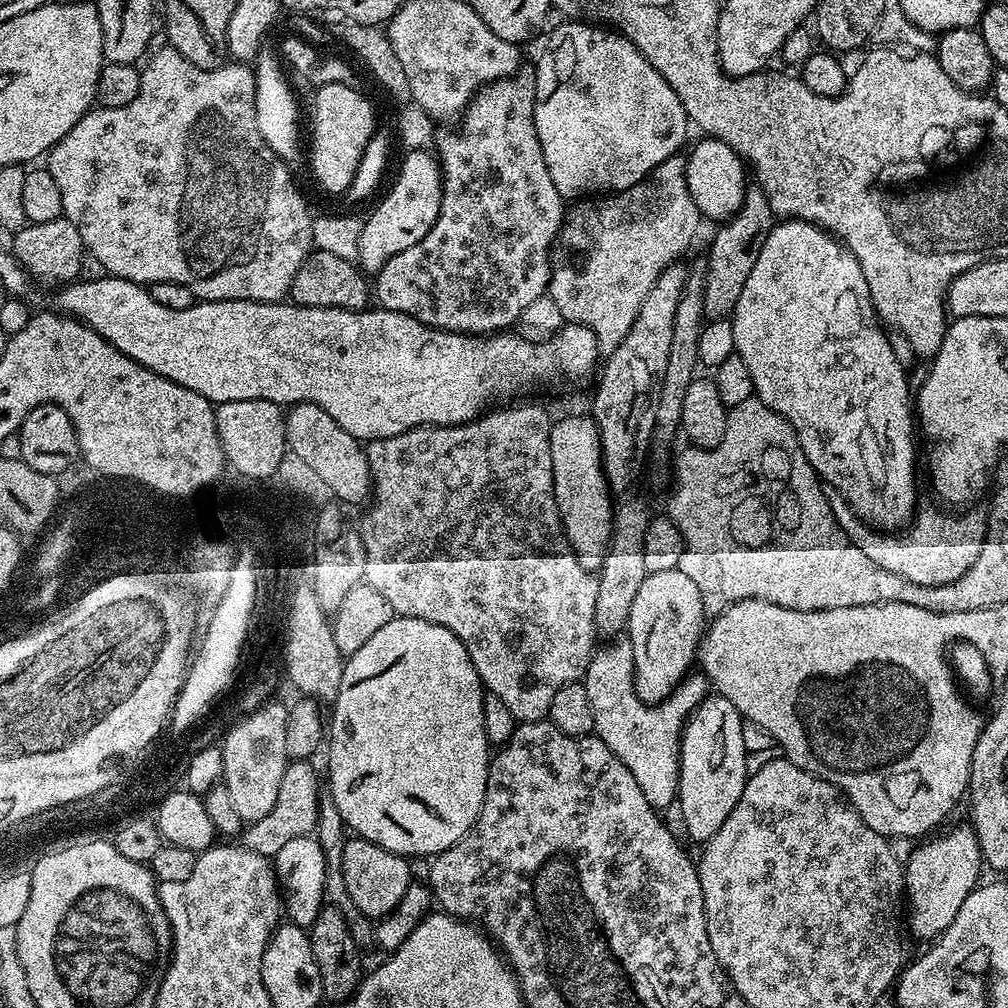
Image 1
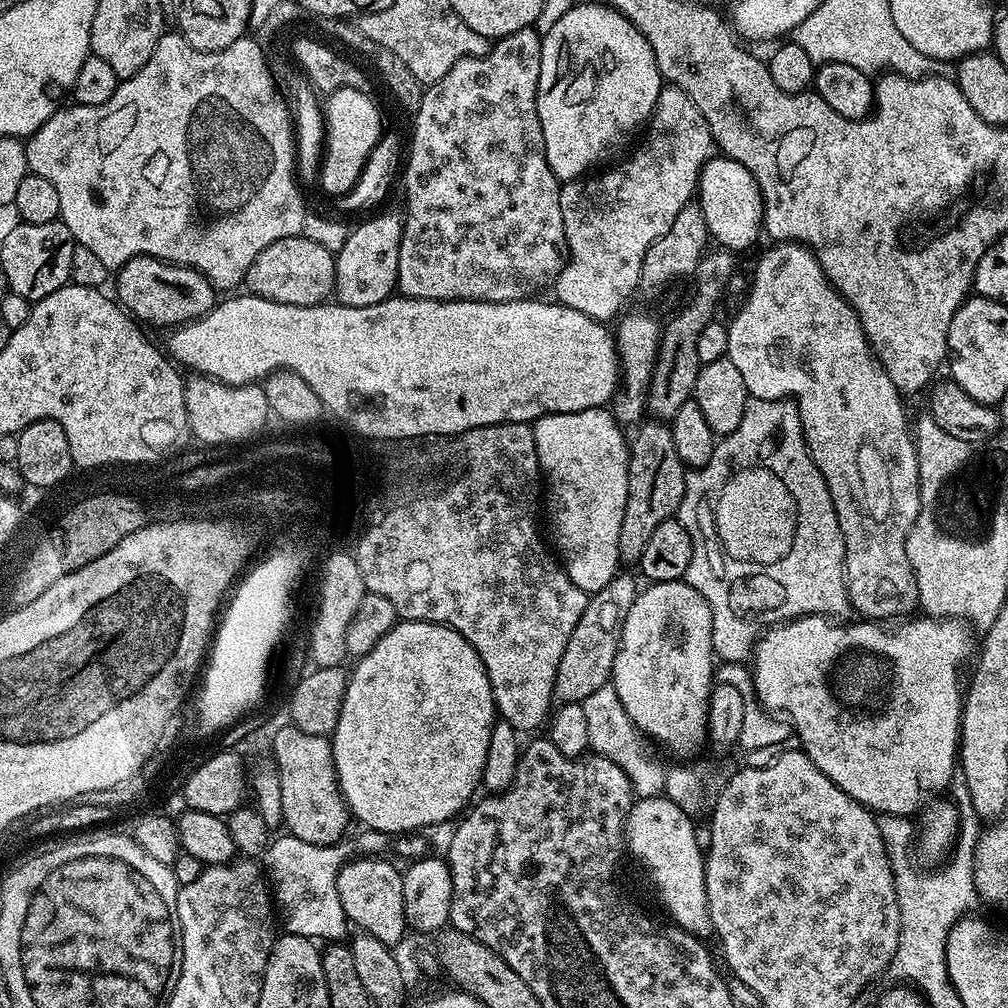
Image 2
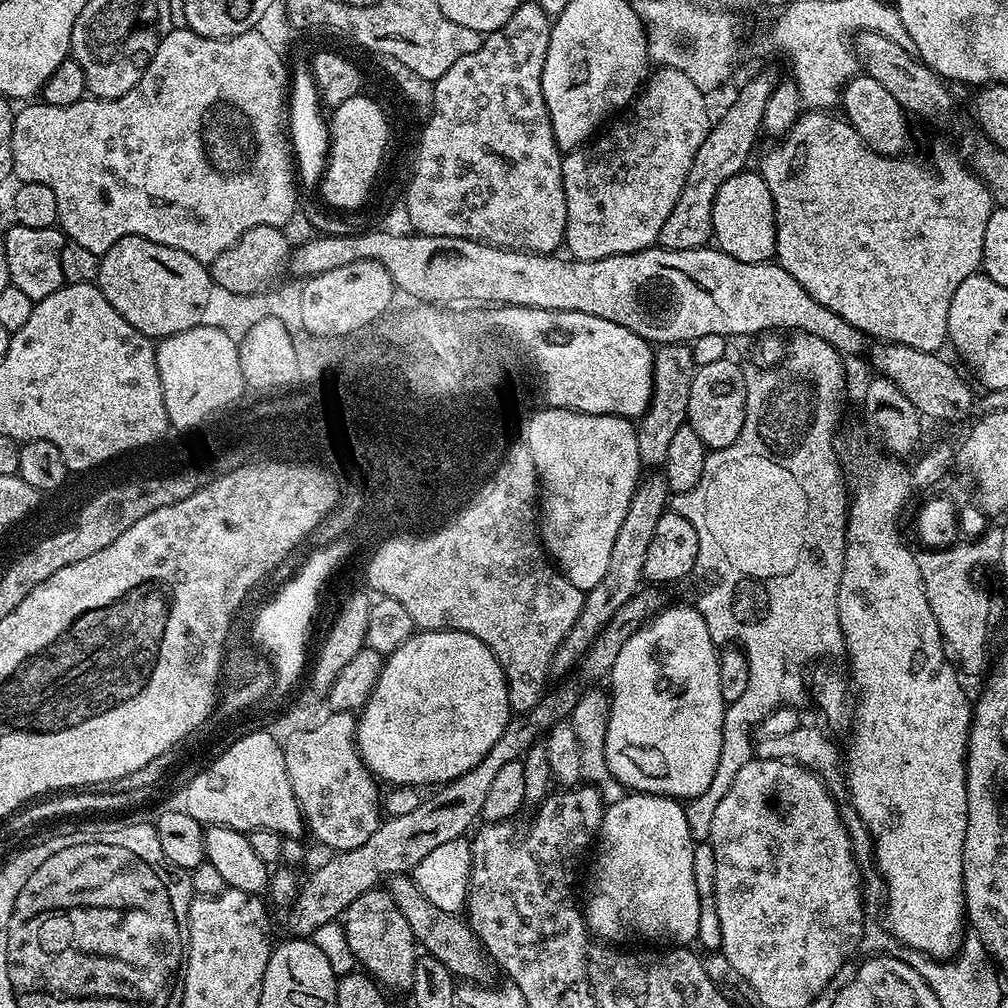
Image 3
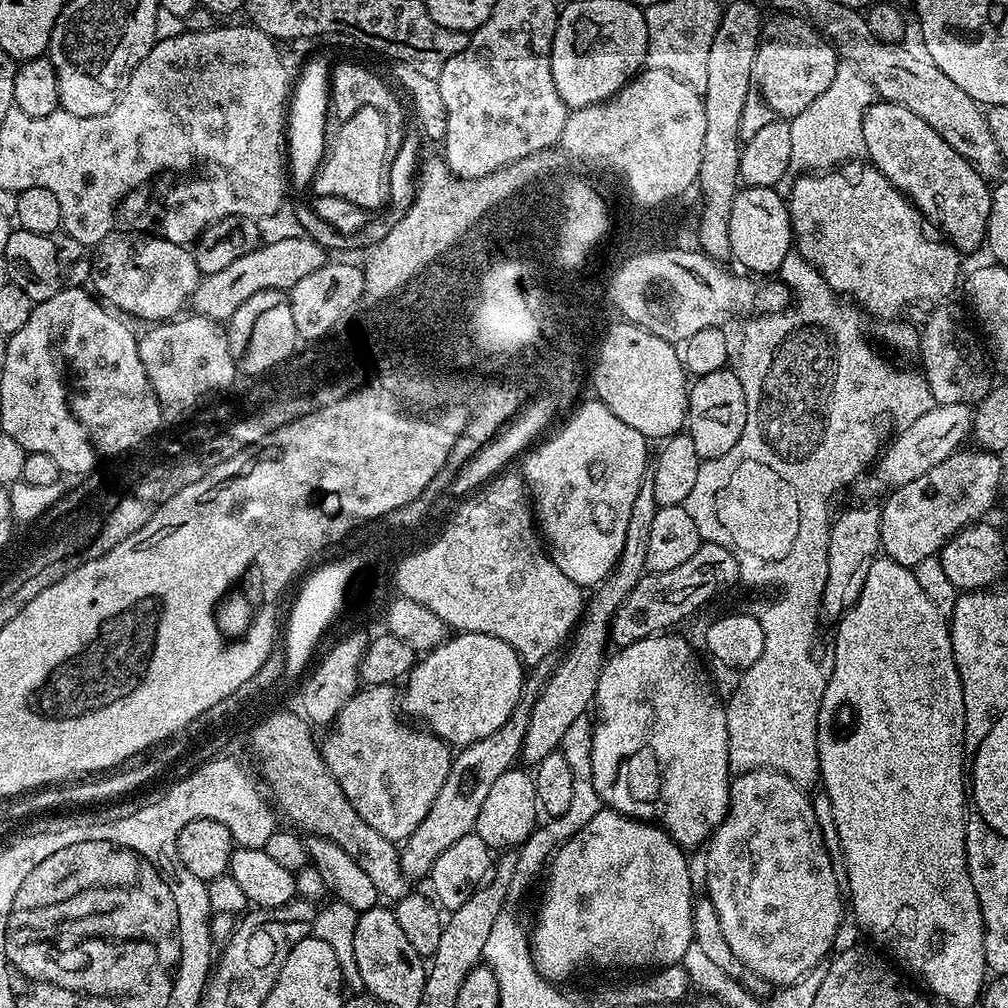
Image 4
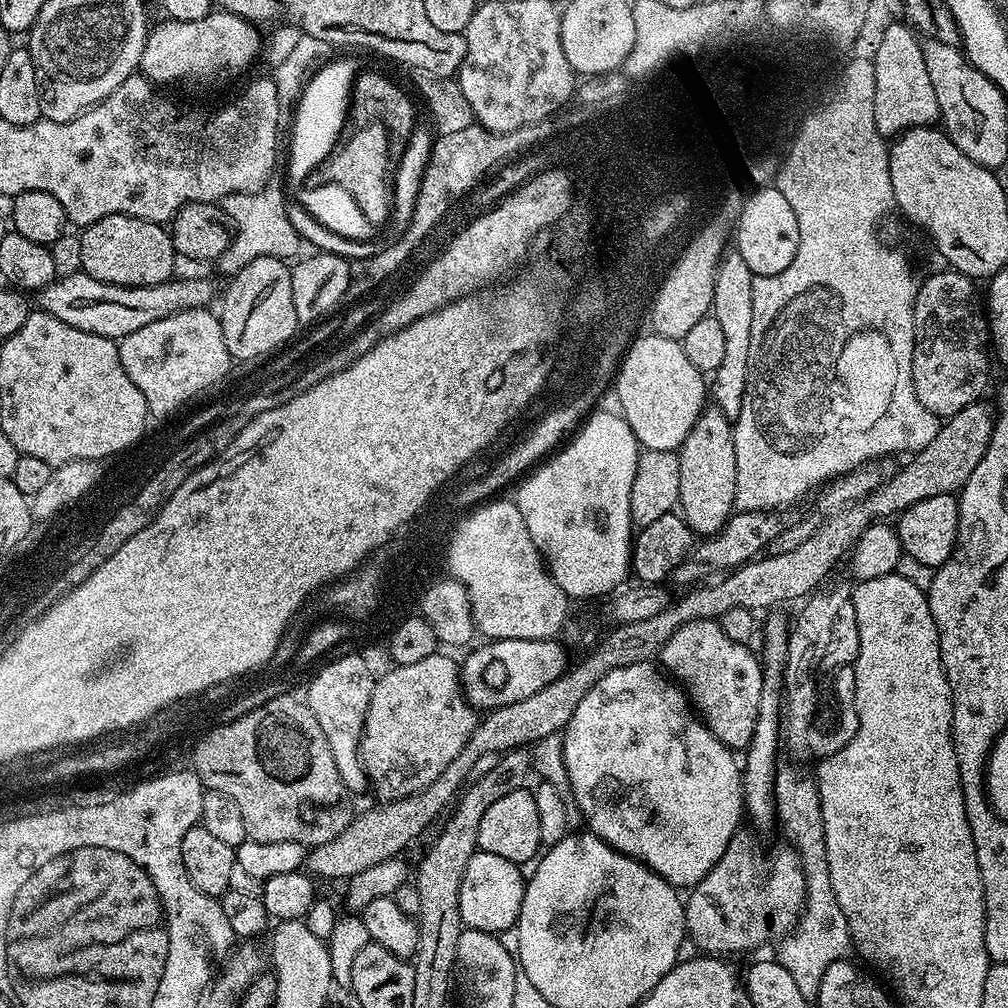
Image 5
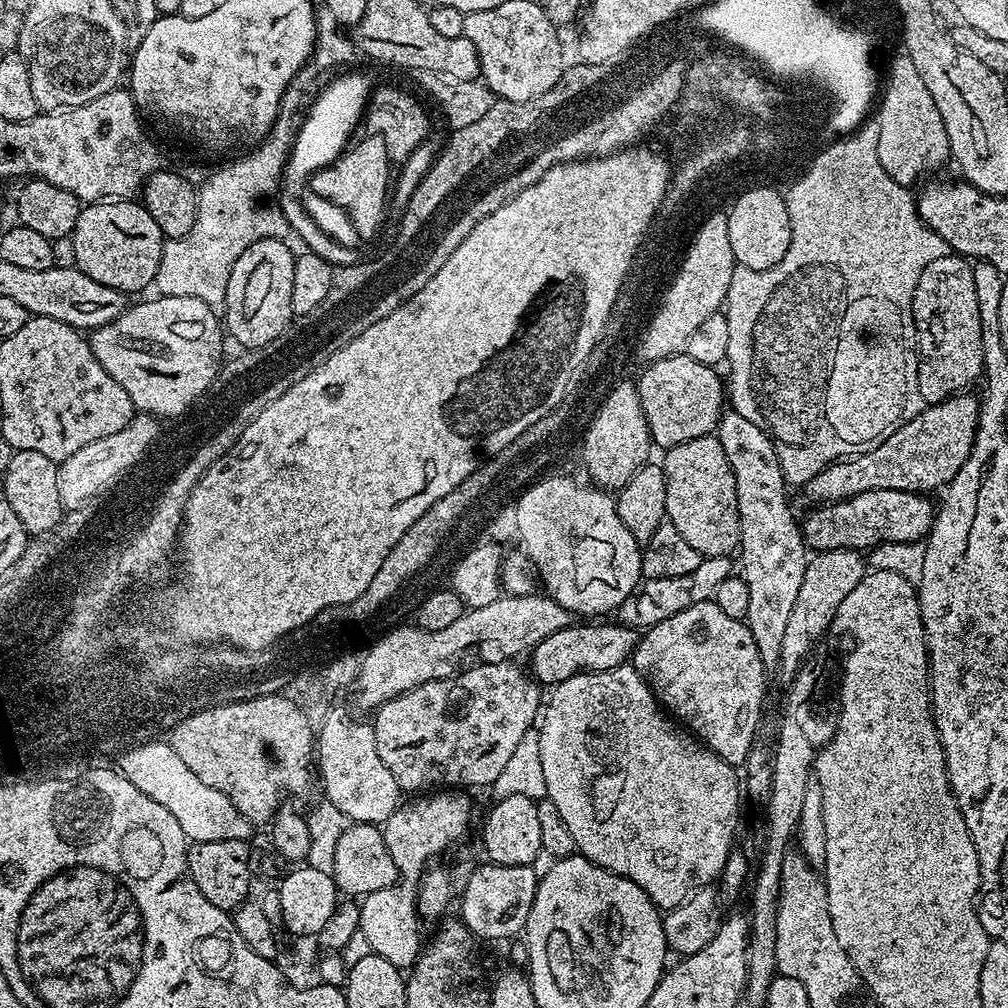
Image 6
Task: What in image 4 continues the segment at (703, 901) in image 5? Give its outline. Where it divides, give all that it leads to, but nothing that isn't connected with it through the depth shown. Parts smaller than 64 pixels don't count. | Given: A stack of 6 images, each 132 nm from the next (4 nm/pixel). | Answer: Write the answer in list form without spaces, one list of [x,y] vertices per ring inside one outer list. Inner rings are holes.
[[[755,768],[753,772],[736,776],[731,781],[728,790],[728,813],[725,814],[723,822],[718,825],[706,844],[706,849],[708,848],[708,861],[704,864],[705,870],[708,871],[706,897],[714,904],[715,910],[718,912],[723,937],[726,938],[728,947],[745,968],[750,969],[772,986],[796,984],[804,979],[806,973],[817,963],[823,961],[829,955],[836,931],[839,930],[842,923],[840,915],[846,912],[845,905],[844,908],[840,905],[842,884],[841,881],[840,884],[836,881],[836,872],[832,869],[832,856],[828,853],[827,846],[824,845],[824,832],[820,829],[820,820],[816,817],[811,802],[808,801],[808,795],[809,793],[793,782],[790,777],[781,772],[775,772],[773,768]]]

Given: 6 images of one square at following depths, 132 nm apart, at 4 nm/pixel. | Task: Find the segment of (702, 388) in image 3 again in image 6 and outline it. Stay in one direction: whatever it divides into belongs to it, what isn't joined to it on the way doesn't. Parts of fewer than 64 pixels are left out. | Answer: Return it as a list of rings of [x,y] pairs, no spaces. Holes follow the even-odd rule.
[[[709,434],[699,436],[693,440],[687,440],[681,444],[676,444],[673,448],[667,449],[663,453],[662,467],[664,470],[664,478],[666,480],[666,510],[664,515],[667,523],[674,526],[674,530],[678,530],[678,534],[682,534],[682,538],[686,538],[686,542],[690,542],[690,546],[694,546],[694,550],[698,550],[701,557],[725,556],[735,553],[740,542],[740,519],[738,518],[738,494],[734,490],[734,474],[730,470],[730,462],[726,462],[726,450],[722,450],[722,442],[715,435]]]

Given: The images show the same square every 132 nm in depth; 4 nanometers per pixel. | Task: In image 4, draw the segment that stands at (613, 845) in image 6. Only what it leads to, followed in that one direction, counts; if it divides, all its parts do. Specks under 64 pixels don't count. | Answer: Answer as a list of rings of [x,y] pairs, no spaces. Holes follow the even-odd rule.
[[[661,634],[651,636],[645,640],[634,642],[630,646],[613,651],[605,659],[604,668],[600,671],[596,698],[594,727],[592,729],[592,773],[594,774],[594,790],[598,790],[601,805],[607,806],[614,812],[624,816],[631,816],[633,820],[651,822],[664,829],[674,843],[685,850],[691,850],[705,843],[715,832],[724,816],[728,813],[728,790],[730,787],[730,773],[728,771],[728,731],[726,730],[726,708],[718,697],[712,693],[712,684],[696,657],[696,652],[680,636],[676,634]]]

